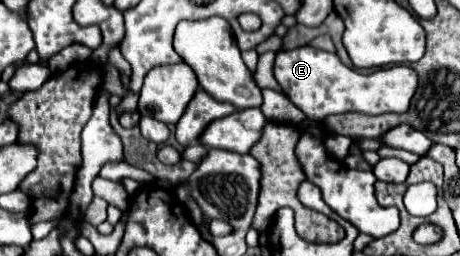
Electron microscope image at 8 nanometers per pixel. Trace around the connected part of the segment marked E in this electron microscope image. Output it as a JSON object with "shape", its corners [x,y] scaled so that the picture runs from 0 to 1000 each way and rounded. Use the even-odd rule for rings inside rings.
{"shape":[[[654,180],[598,219],[598,313],[620,375],[676,469],[702,477],[720,445],[789,438],[789,445],[841,445],[880,438],[907,352],[907,281],[889,258],[854,258],[807,289],[785,289],[754,266],[733,211],[707,203],[685,180]]]}

